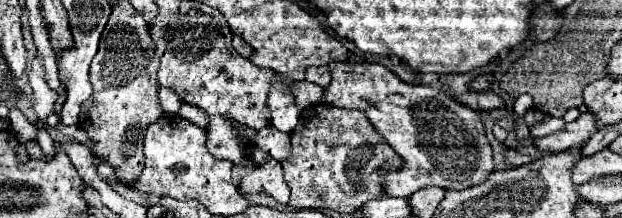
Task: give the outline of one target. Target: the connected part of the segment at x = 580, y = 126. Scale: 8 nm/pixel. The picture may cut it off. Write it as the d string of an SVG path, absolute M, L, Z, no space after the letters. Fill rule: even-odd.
M586 110L580 114L578 120L566 124L564 130L554 132L554 134L544 136L544 138L536 138L534 144L540 150L554 150L554 152L562 152L562 150L570 150L570 148L582 148L596 130L598 130L596 118L590 110Z

